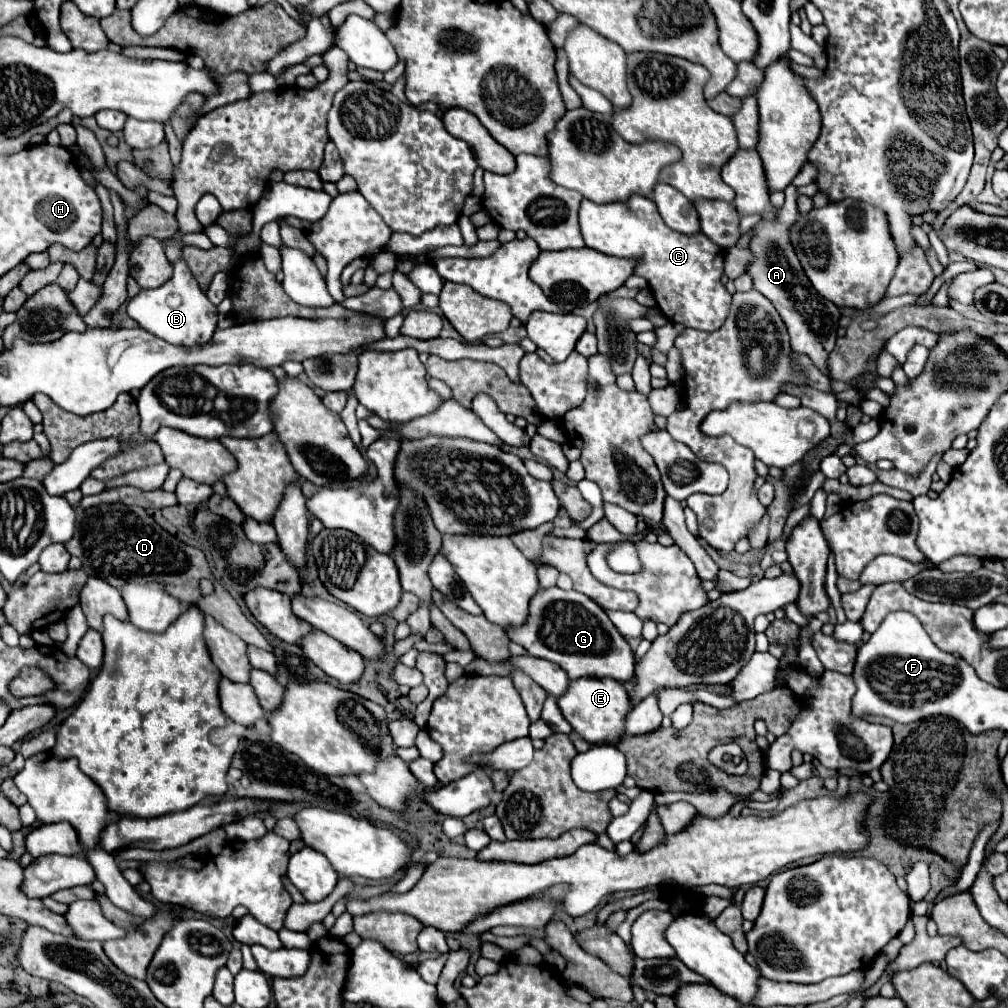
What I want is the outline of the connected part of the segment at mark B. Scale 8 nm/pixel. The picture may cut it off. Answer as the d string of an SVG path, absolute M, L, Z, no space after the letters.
M183 260L173 264L173 275L169 282L173 284L173 288L142 289L133 300L129 300L127 314L141 328L153 332L169 344L195 346L209 342L213 338L213 332L217 330L217 306L211 304L205 292L199 290L199 284L195 282Z

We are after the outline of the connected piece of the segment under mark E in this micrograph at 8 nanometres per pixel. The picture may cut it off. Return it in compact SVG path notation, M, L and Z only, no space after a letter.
M589 676L571 680L567 692L557 698L557 704L563 710L565 720L589 744L611 742L611 738L619 738L619 734L623 732L625 716L631 708L627 690L623 688L621 682L617 682L613 678L589 678Z

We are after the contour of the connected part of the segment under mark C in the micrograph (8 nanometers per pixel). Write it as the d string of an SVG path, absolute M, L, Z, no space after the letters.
M633 194L627 202L611 204L583 200L579 222L589 248L617 258L639 258L635 274L649 282L657 296L657 306L667 320L703 332L713 332L723 326L731 306L731 294L721 284L725 250L715 246L703 232L687 236L671 230L659 218L655 202L641 194Z

